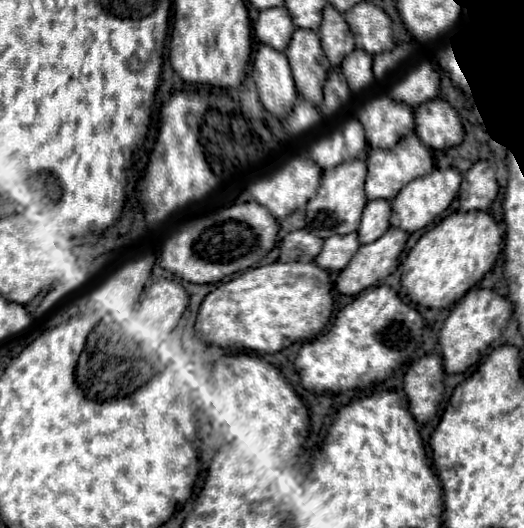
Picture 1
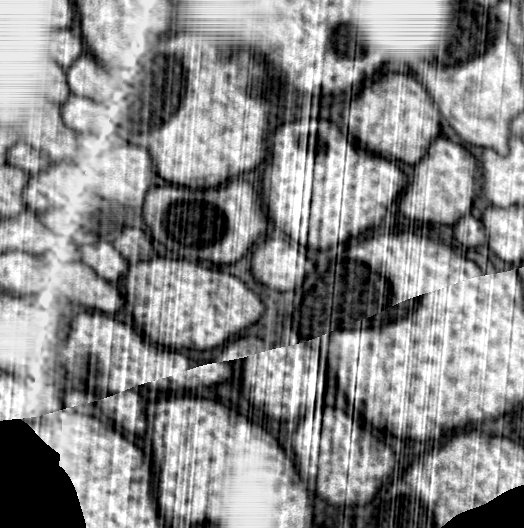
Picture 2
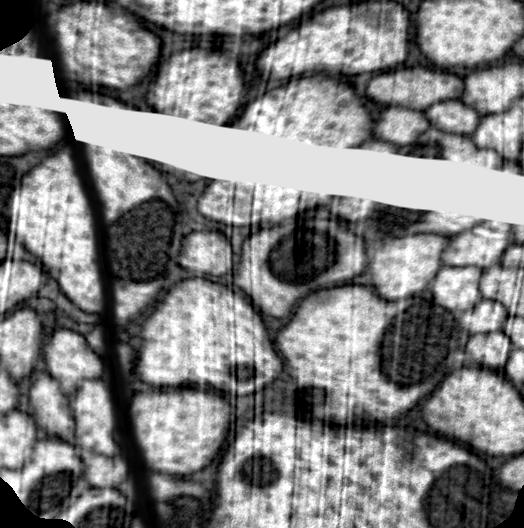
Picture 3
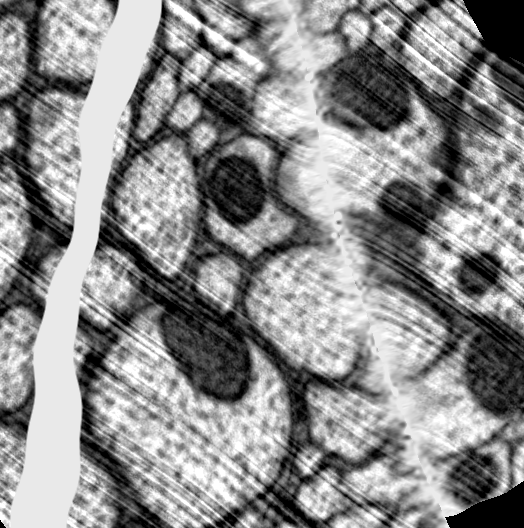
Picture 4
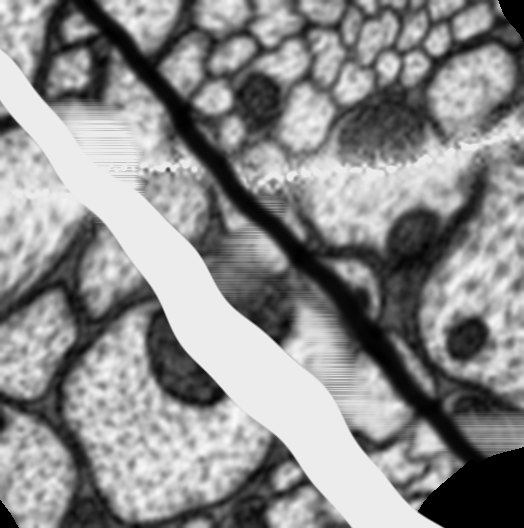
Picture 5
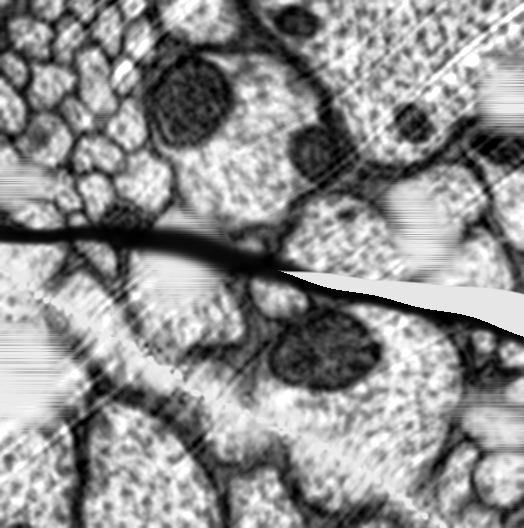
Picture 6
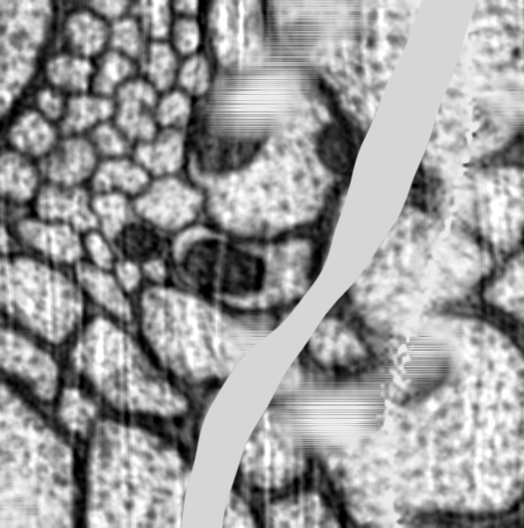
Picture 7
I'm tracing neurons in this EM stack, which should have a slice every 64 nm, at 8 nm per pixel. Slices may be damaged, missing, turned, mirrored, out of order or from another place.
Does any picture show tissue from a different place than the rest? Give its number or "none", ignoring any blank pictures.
none

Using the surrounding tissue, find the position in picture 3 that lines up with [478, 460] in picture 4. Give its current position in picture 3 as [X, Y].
[126, 523]

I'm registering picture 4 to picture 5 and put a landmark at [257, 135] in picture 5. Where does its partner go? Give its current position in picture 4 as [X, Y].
[231, 134]

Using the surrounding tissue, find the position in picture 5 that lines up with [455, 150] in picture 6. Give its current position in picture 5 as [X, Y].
[450, 387]

